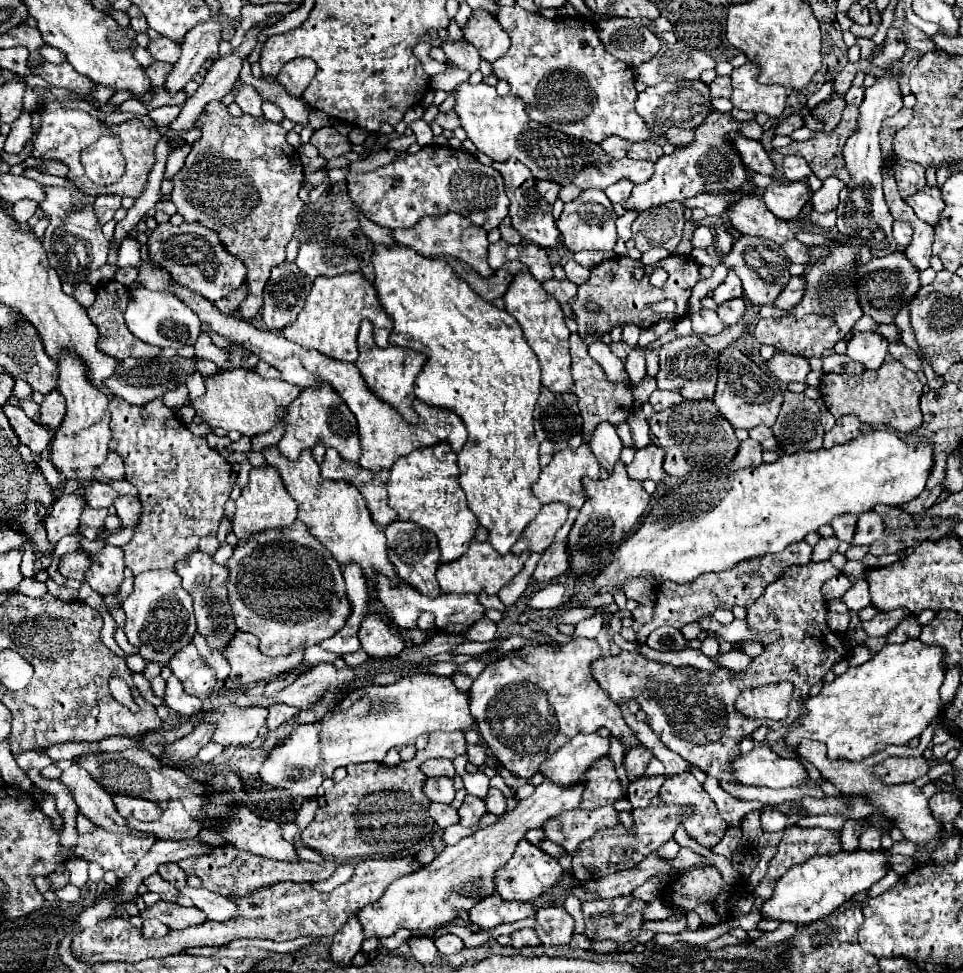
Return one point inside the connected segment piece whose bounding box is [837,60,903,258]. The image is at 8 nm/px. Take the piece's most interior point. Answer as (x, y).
(862, 214)

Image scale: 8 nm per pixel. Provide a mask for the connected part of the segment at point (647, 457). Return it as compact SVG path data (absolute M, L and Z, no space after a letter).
M645 446L635 452L633 462L627 466L627 474L633 480L653 480L653 482L663 482L665 480L665 470L663 470L663 456L659 446Z

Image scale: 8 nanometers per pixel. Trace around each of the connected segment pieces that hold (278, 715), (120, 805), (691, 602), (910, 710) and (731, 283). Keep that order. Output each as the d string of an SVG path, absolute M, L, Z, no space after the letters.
M275 702L275 704L271 704L267 710L269 710L269 716L267 716L267 728L269 728L269 730L275 730L275 728L281 726L283 722L287 722L287 720L291 720L293 716L299 714L299 708L287 706L287 704L283 704L283 702Z
M113 796L115 808L123 818L135 818L143 822L157 820L161 816L161 808L157 802L149 802L145 798L133 798L133 796Z
M803 540L797 544L787 546L781 554L769 554L767 558L753 558L749 562L741 562L741 566L735 566L733 570L727 570L725 574L703 574L697 578L697 582L691 584L673 584L665 582L665 586L657 588L657 600L653 606L653 620L637 630L637 642L645 642L647 636L659 628L659 626L673 626L683 628L689 622L699 620L701 616L713 614L717 608L731 610L733 606L751 606L765 590L765 586L773 580L777 580L787 568L801 566L811 560L811 546Z
M919 640L905 644L887 644L881 654L875 654L869 662L861 666L849 666L849 670L837 676L831 684L825 684L817 696L809 696L803 706L805 712L791 724L783 734L783 742L789 750L797 750L801 740L819 740L827 746L827 758L831 760L851 760L859 762L871 754L885 750L889 744L907 744L911 738L921 736L921 732L931 724L941 712L939 688L945 678L943 650L937 646L925 646Z
M729 270L725 282L713 292L713 300L715 300L717 304L723 304L723 302L727 302L727 300L741 298L741 296L743 296L743 286L741 286L739 278Z

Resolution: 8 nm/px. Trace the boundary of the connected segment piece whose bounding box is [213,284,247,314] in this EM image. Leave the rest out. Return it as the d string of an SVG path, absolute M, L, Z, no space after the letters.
M243 284L243 286L239 286L237 290L233 290L229 296L225 296L225 298L213 302L213 304L215 304L215 308L217 308L219 312L223 312L223 314L235 314L235 310L237 310L239 302L245 298L245 294L247 294L247 286Z

